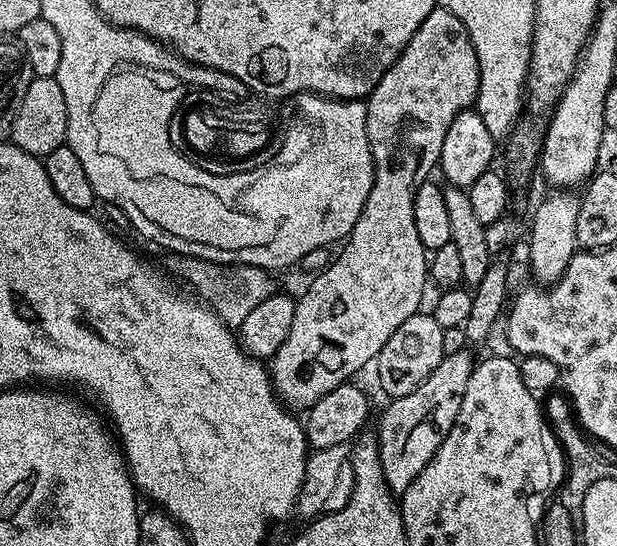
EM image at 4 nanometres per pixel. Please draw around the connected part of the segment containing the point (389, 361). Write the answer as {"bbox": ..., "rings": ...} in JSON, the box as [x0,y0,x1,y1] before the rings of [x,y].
{"bbox":[375,313,447,399],"rings":[[[416,313],[407,317],[407,321],[403,321],[403,325],[395,329],[395,333],[391,333],[387,345],[383,345],[375,360],[377,379],[386,391],[386,396],[394,399],[407,397],[407,393],[411,393],[419,384],[427,381],[427,377],[431,377],[439,361],[443,361],[447,354],[445,335],[446,328],[438,325],[429,313]]]}

